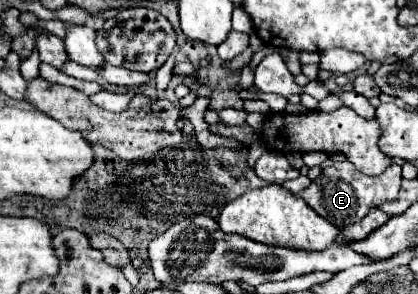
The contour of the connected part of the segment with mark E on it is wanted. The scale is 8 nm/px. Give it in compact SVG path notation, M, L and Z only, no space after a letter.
M339 161L333 167L323 169L323 173L303 191L297 193L297 197L305 199L305 203L323 219L333 223L337 229L343 229L347 225L353 225L361 221L373 207L381 205L383 201L393 201L399 193L401 185L401 167L391 165L381 175L369 177L359 173L349 161Z

